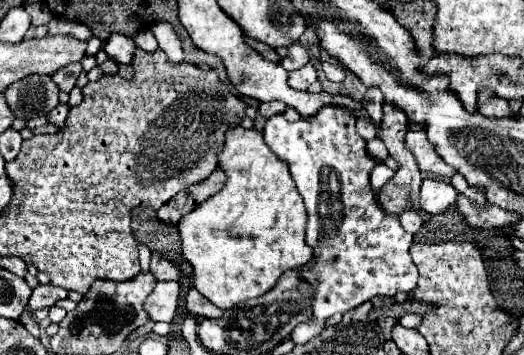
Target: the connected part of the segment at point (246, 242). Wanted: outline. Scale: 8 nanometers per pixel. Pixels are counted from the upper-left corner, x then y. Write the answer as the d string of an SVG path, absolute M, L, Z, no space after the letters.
M244 127L230 129L226 133L224 151L218 157L218 165L226 171L228 183L220 193L212 195L192 213L182 217L178 229L182 255L194 267L194 287L216 307L228 309L244 299L260 297L264 291L270 291L284 271L308 263L312 259L312 249L306 243L308 213L304 211L304 201L292 183L288 163L282 163L282 159L272 155L272 149L268 149L260 131Z

